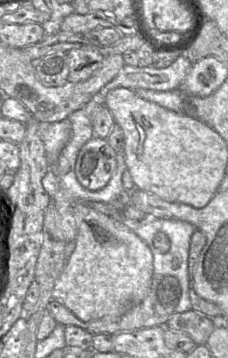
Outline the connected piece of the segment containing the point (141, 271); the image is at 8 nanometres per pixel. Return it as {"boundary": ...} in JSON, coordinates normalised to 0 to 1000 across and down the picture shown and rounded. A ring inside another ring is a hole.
{"boundary":[[[390,573],[329,575],[329,609],[342,631],[329,696],[246,782],[228,838],[263,841],[360,897],[518,888],[570,855],[623,838],[649,816],[675,771],[671,709],[654,687],[575,637]]]}

